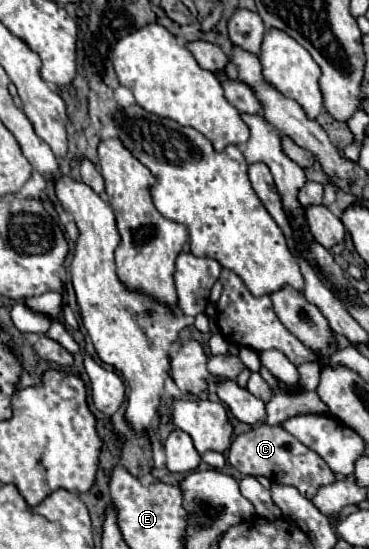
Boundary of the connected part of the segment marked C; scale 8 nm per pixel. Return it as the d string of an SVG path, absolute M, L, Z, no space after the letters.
M264 422L252 426L248 432L238 434L234 438L228 450L228 462L246 476L266 476L274 484L290 484L298 488L298 492L308 500L314 498L320 486L332 484L336 480L328 464L314 450L308 450L282 426L270 426Z

